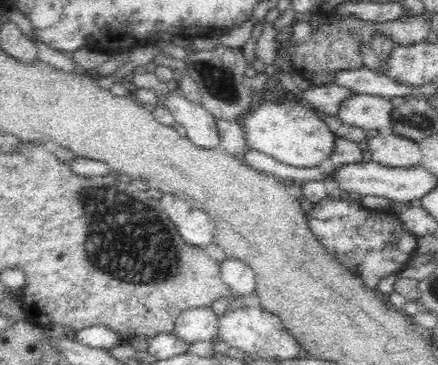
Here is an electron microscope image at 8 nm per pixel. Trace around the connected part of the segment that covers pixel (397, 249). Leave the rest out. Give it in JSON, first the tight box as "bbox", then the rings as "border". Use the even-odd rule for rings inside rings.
{"bbox":[306,195,417,289],"border":[[[343,195],[334,200],[327,196],[315,203],[306,217],[317,240],[369,289],[377,289],[383,276],[406,268],[410,256],[415,254],[413,250],[417,248],[417,237],[403,229],[397,215],[382,209],[371,211],[363,207],[355,196]]]}

